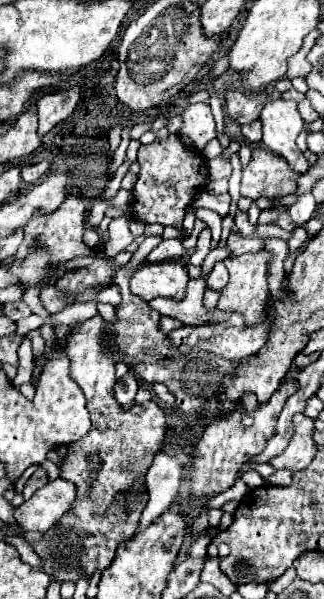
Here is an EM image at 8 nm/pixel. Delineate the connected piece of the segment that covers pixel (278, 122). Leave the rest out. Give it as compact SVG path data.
M270 100L260 112L262 122L262 142L274 154L280 154L296 172L308 170L308 160L296 146L296 136L304 128L304 120L298 112L298 102L294 100Z

